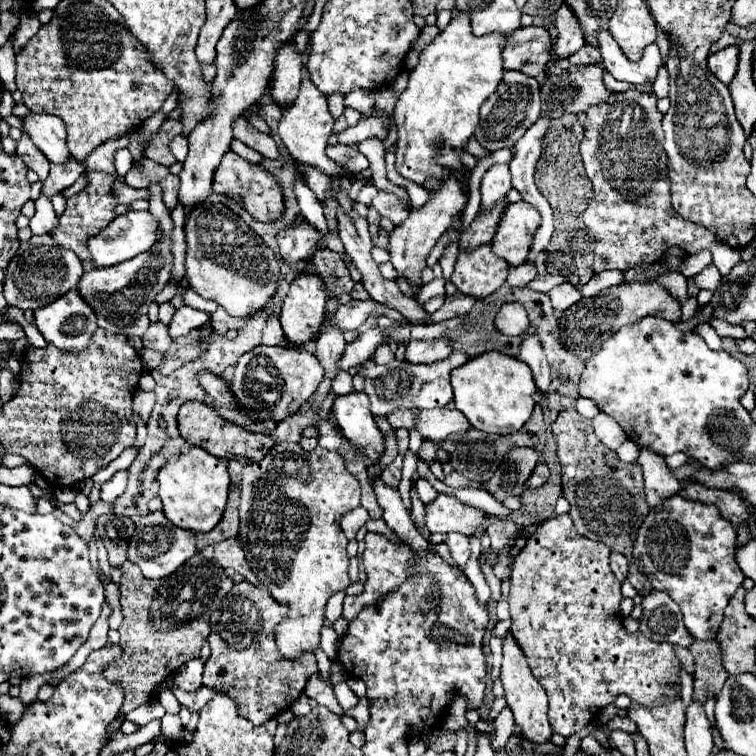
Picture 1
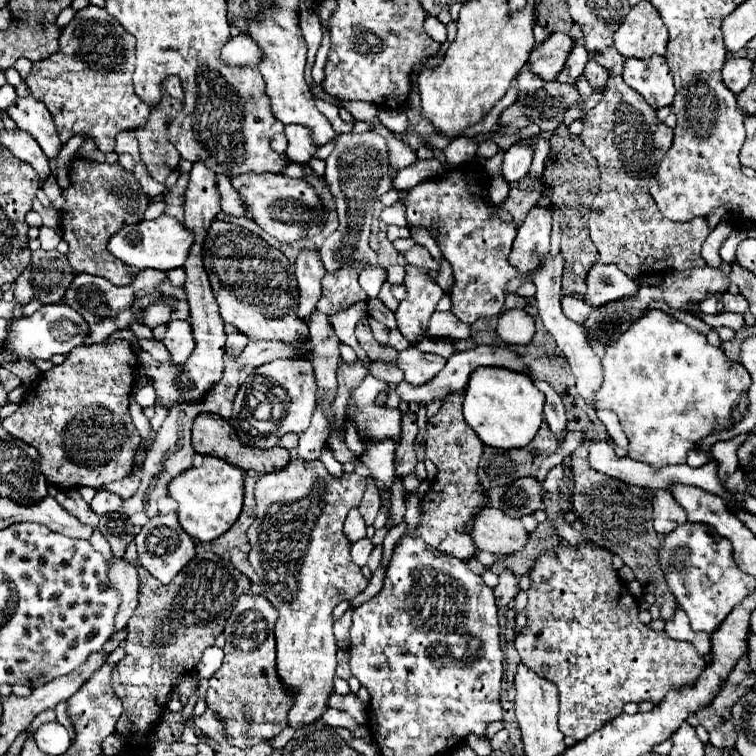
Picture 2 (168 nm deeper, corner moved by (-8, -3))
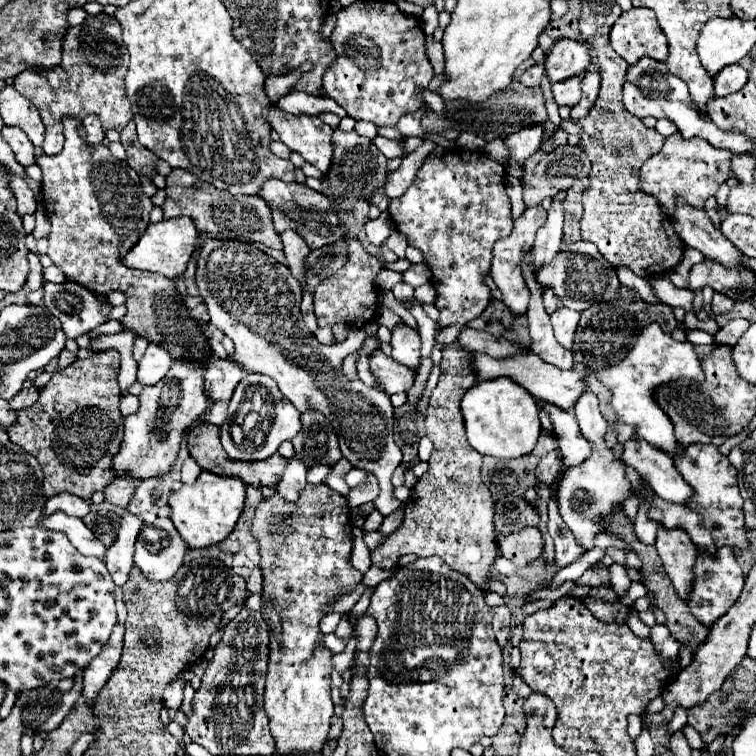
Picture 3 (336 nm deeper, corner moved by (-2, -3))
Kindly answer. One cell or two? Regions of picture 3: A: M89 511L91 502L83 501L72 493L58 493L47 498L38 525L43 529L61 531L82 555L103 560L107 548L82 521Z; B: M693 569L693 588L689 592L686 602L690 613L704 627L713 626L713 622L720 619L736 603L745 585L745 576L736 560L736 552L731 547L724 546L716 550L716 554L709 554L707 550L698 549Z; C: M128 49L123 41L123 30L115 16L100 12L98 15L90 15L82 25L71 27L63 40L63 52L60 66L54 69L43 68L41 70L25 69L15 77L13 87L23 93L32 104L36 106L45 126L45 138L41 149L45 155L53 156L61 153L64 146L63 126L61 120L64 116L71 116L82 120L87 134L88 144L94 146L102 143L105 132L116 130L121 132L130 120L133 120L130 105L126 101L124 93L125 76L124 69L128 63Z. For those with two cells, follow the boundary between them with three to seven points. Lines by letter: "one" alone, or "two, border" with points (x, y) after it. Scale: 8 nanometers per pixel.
A: two, border (43, 517), (53, 512), (61, 511), (81, 519)
B: one
C: two, border (83, 120), (88, 114), (93, 113), (99, 119), (101, 127), (105, 131)

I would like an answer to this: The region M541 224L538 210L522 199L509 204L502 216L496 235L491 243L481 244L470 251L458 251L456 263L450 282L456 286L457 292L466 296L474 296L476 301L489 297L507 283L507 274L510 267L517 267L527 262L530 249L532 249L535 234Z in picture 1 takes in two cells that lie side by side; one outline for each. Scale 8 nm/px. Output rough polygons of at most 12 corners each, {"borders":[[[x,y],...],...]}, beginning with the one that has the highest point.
{"borders":[[[522,199],[509,204],[491,249],[511,267],[527,262],[541,224]],[[491,243],[458,251],[449,281],[481,301],[507,283],[510,267]]]}

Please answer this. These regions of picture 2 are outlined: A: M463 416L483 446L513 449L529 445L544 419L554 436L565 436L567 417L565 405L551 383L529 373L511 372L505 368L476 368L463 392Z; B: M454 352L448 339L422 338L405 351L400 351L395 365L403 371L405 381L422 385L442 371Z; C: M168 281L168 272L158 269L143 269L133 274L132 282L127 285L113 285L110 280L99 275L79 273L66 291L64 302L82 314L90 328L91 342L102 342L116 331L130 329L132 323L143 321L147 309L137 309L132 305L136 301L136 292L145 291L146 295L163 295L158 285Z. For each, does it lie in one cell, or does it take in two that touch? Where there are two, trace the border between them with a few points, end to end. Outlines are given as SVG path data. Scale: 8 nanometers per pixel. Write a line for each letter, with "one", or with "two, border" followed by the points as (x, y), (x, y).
A: two, border (534, 377), (533, 384), (544, 397), (543, 418)
B: two, border (413, 345), (419, 350), (437, 353), (447, 359)
C: one

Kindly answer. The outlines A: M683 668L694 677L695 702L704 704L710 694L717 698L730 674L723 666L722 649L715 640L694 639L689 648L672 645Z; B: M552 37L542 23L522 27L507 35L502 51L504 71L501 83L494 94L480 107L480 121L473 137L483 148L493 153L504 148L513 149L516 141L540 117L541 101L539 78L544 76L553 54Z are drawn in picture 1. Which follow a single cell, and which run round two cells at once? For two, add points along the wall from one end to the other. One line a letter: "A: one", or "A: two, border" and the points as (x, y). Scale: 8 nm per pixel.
A: two, border (687, 648), (695, 662), (693, 676)
B: two, border (505, 71), (521, 71), (538, 78)

